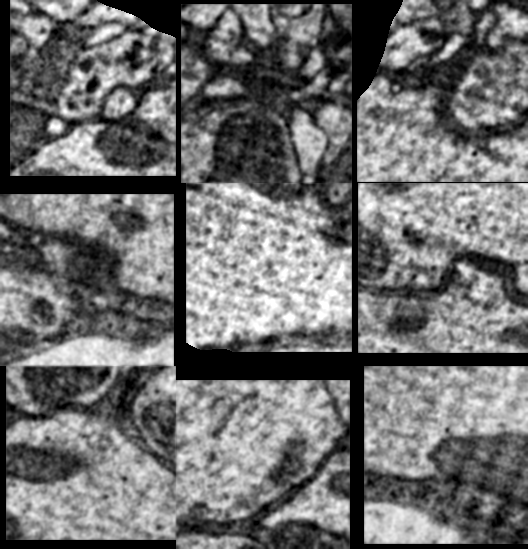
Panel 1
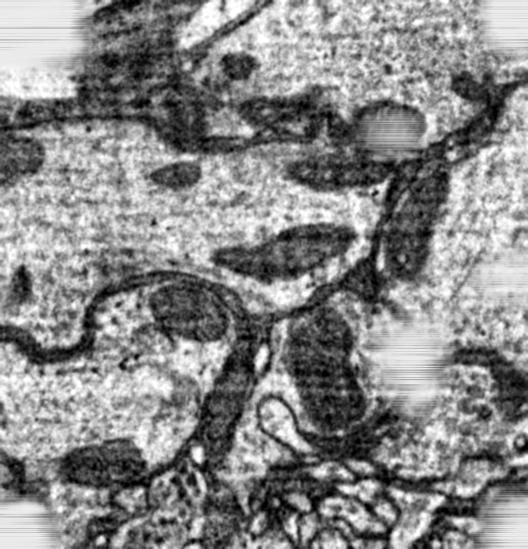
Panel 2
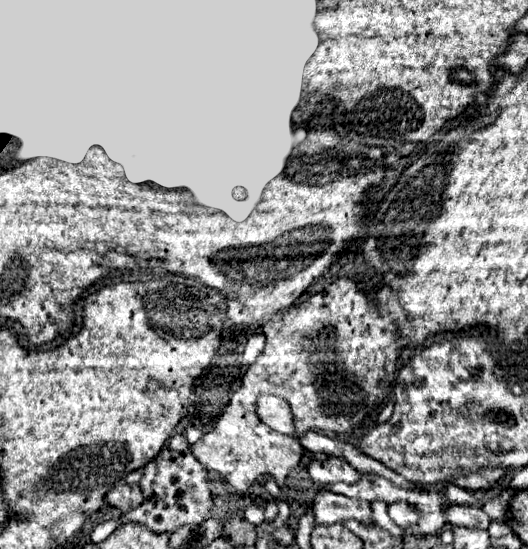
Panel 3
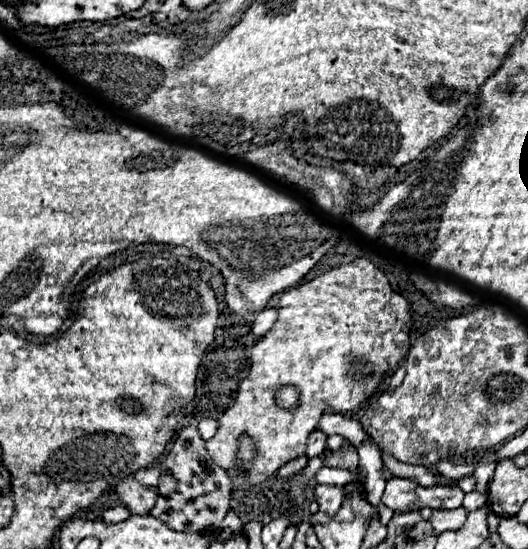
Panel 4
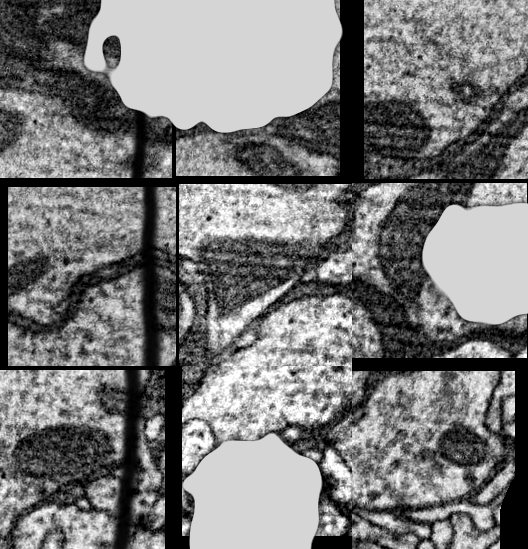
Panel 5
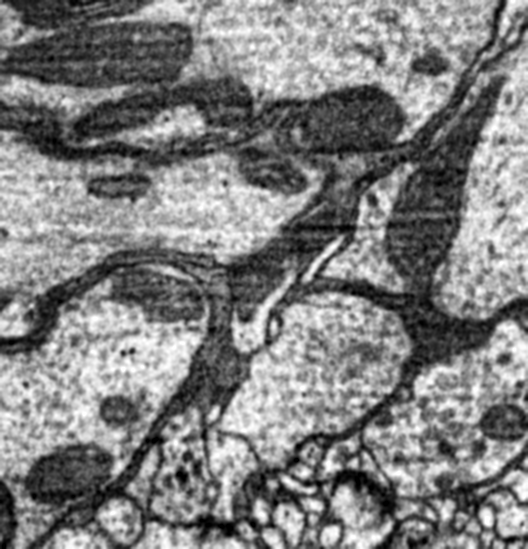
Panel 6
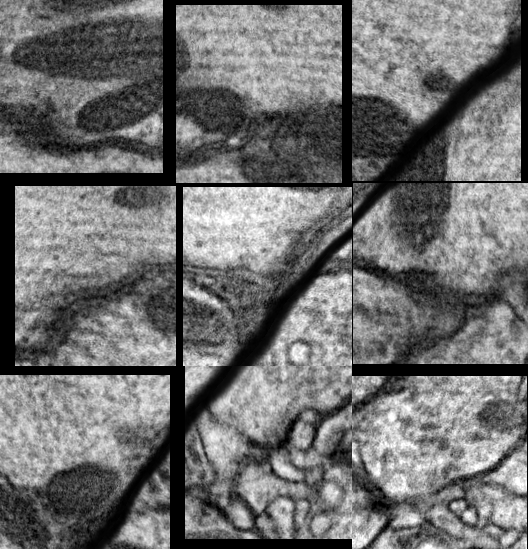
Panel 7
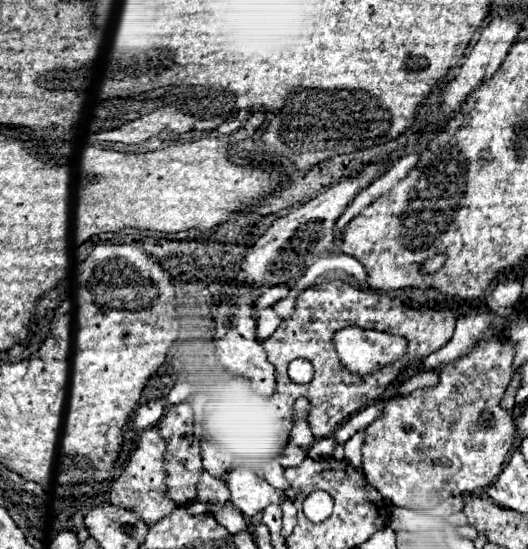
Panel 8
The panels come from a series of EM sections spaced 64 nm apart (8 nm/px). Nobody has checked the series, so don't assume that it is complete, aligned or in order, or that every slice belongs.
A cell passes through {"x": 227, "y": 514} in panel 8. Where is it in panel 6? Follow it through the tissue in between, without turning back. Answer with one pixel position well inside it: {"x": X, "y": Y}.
{"x": 245, "y": 529}

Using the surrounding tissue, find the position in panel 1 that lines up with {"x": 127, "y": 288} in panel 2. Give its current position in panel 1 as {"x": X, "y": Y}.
{"x": 404, "y": 293}

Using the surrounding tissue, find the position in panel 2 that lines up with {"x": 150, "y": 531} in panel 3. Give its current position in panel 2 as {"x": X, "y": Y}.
{"x": 157, "y": 543}

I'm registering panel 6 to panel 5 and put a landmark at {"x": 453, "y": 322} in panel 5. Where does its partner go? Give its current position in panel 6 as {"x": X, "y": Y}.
{"x": 477, "y": 313}

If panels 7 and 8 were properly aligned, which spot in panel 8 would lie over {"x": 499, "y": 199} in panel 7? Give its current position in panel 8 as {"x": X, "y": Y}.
{"x": 513, "y": 215}

